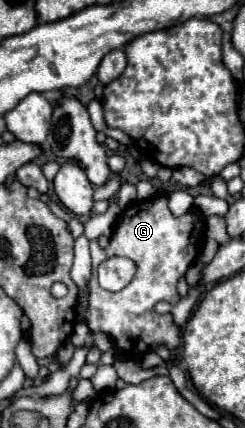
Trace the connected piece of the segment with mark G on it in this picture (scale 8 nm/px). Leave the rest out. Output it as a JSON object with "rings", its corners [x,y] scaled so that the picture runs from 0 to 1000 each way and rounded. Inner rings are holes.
{"rings":[[[645,453],[612,467],[563,467],[531,477],[473,528],[433,579],[408,579],[392,561],[367,565],[376,593],[376,650],[359,659],[367,673],[367,710],[359,710],[359,766],[367,776],[424,776],[457,790],[465,808],[490,818],[498,836],[563,841],[588,827],[637,818],[645,808],[678,808],[710,818],[735,804],[735,762],[702,752],[702,734],[645,734],[629,715],[653,701],[718,710],[727,692],[727,654],[759,640],[784,607],[808,598],[816,565],[841,561],[841,523],[833,509],[784,491],[743,505],[710,505],[686,486],[686,453]],[[449,598],[514,598],[547,607],[555,640],[539,659],[490,682],[441,682],[400,668],[392,626],[416,607]]]}

